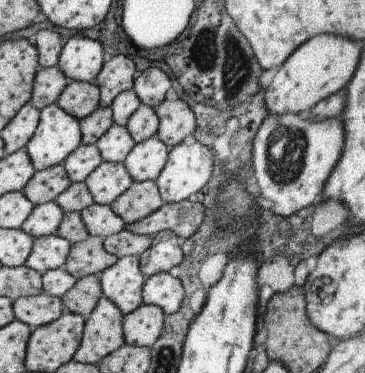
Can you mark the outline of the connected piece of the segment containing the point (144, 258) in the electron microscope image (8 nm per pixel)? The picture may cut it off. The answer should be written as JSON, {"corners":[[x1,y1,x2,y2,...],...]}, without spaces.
{"corners":[[172,232,155,233,151,244,139,256,139,268,147,278,158,272,170,272,183,258,181,239]]}

